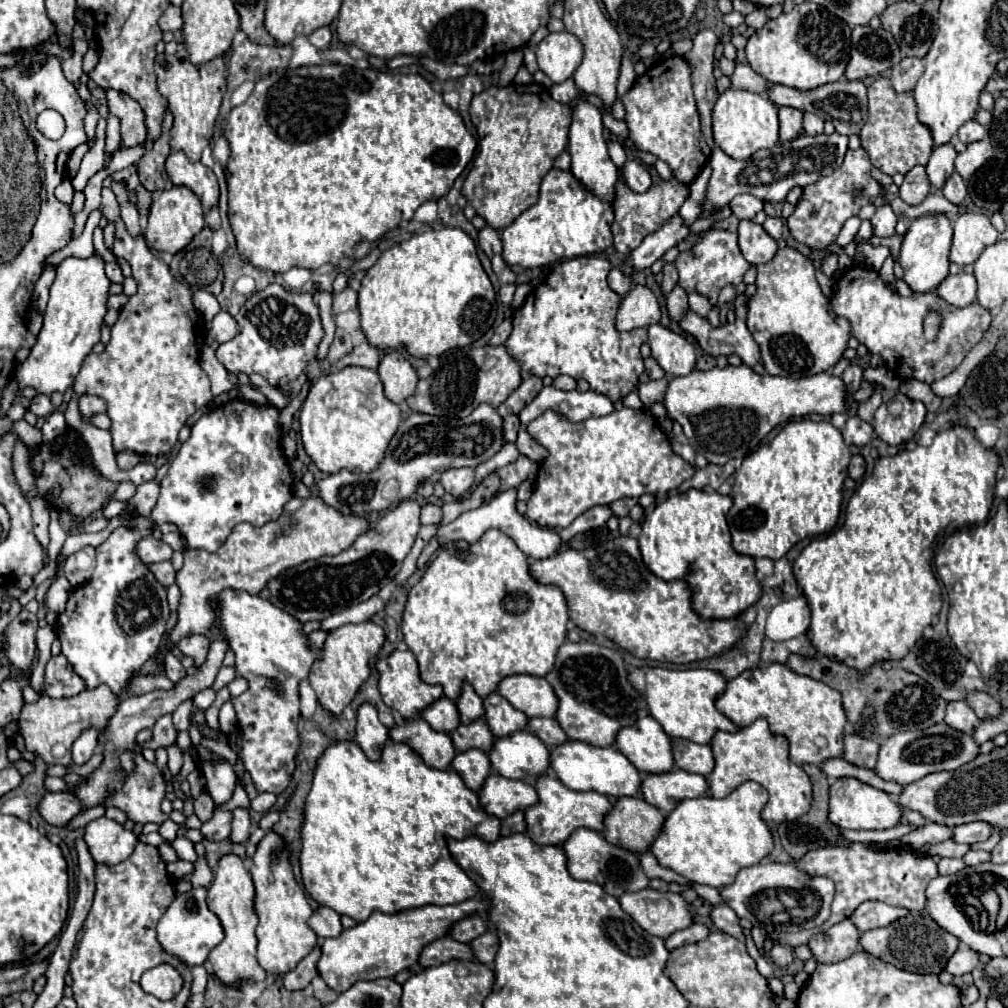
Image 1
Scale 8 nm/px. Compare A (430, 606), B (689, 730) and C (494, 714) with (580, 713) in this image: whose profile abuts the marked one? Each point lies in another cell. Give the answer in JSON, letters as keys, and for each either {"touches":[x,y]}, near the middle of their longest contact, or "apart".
{"A":{"touches":[555,659]},"B":{"touches":[639,692]},"C":"apart"}

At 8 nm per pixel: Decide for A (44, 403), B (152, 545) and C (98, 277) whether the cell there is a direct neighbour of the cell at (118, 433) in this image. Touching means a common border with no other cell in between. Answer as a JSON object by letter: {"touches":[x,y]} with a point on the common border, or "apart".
{"A":"apart","B":"apart","C":{"touches":[80,367]}}

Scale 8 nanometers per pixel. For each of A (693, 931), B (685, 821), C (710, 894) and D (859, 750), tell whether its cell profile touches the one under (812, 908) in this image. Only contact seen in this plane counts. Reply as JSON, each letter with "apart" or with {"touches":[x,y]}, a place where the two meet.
{"A":"apart","B":{"touches":[740,870]},"C":{"touches":[722,897]},"D":"apart"}

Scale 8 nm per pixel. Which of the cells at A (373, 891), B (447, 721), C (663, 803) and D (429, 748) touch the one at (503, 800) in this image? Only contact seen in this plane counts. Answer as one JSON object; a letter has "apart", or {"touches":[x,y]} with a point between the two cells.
{"A":{"touches":[484,809]},"B":"apart","C":"apart","D":"apart"}

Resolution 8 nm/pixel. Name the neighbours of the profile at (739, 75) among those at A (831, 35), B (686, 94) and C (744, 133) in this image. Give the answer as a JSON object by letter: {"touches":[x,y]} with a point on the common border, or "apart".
{"A":{"touches":[756,71]},"B":"apart","C":{"touches":[747,90]}}

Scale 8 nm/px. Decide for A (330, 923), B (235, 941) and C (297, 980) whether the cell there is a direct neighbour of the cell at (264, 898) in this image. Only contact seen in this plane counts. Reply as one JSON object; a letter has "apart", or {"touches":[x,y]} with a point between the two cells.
{"A":{"touches":[312,928]},"B":{"touches":[257,921]},"C":{"touches":[300,960]}}

